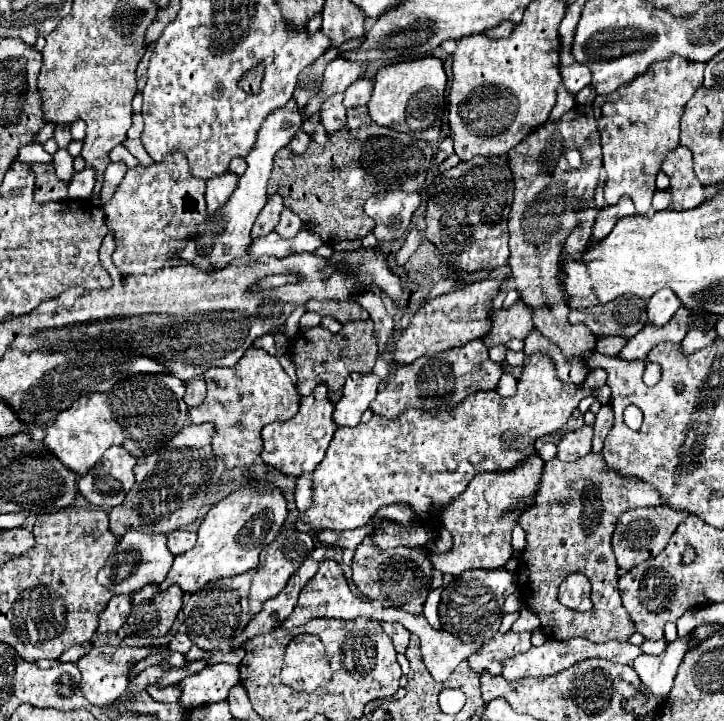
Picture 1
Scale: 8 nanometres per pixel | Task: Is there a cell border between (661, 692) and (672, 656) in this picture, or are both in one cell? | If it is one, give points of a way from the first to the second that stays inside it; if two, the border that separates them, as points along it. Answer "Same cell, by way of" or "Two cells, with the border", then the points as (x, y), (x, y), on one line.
Same cell, by way of (664, 674)

